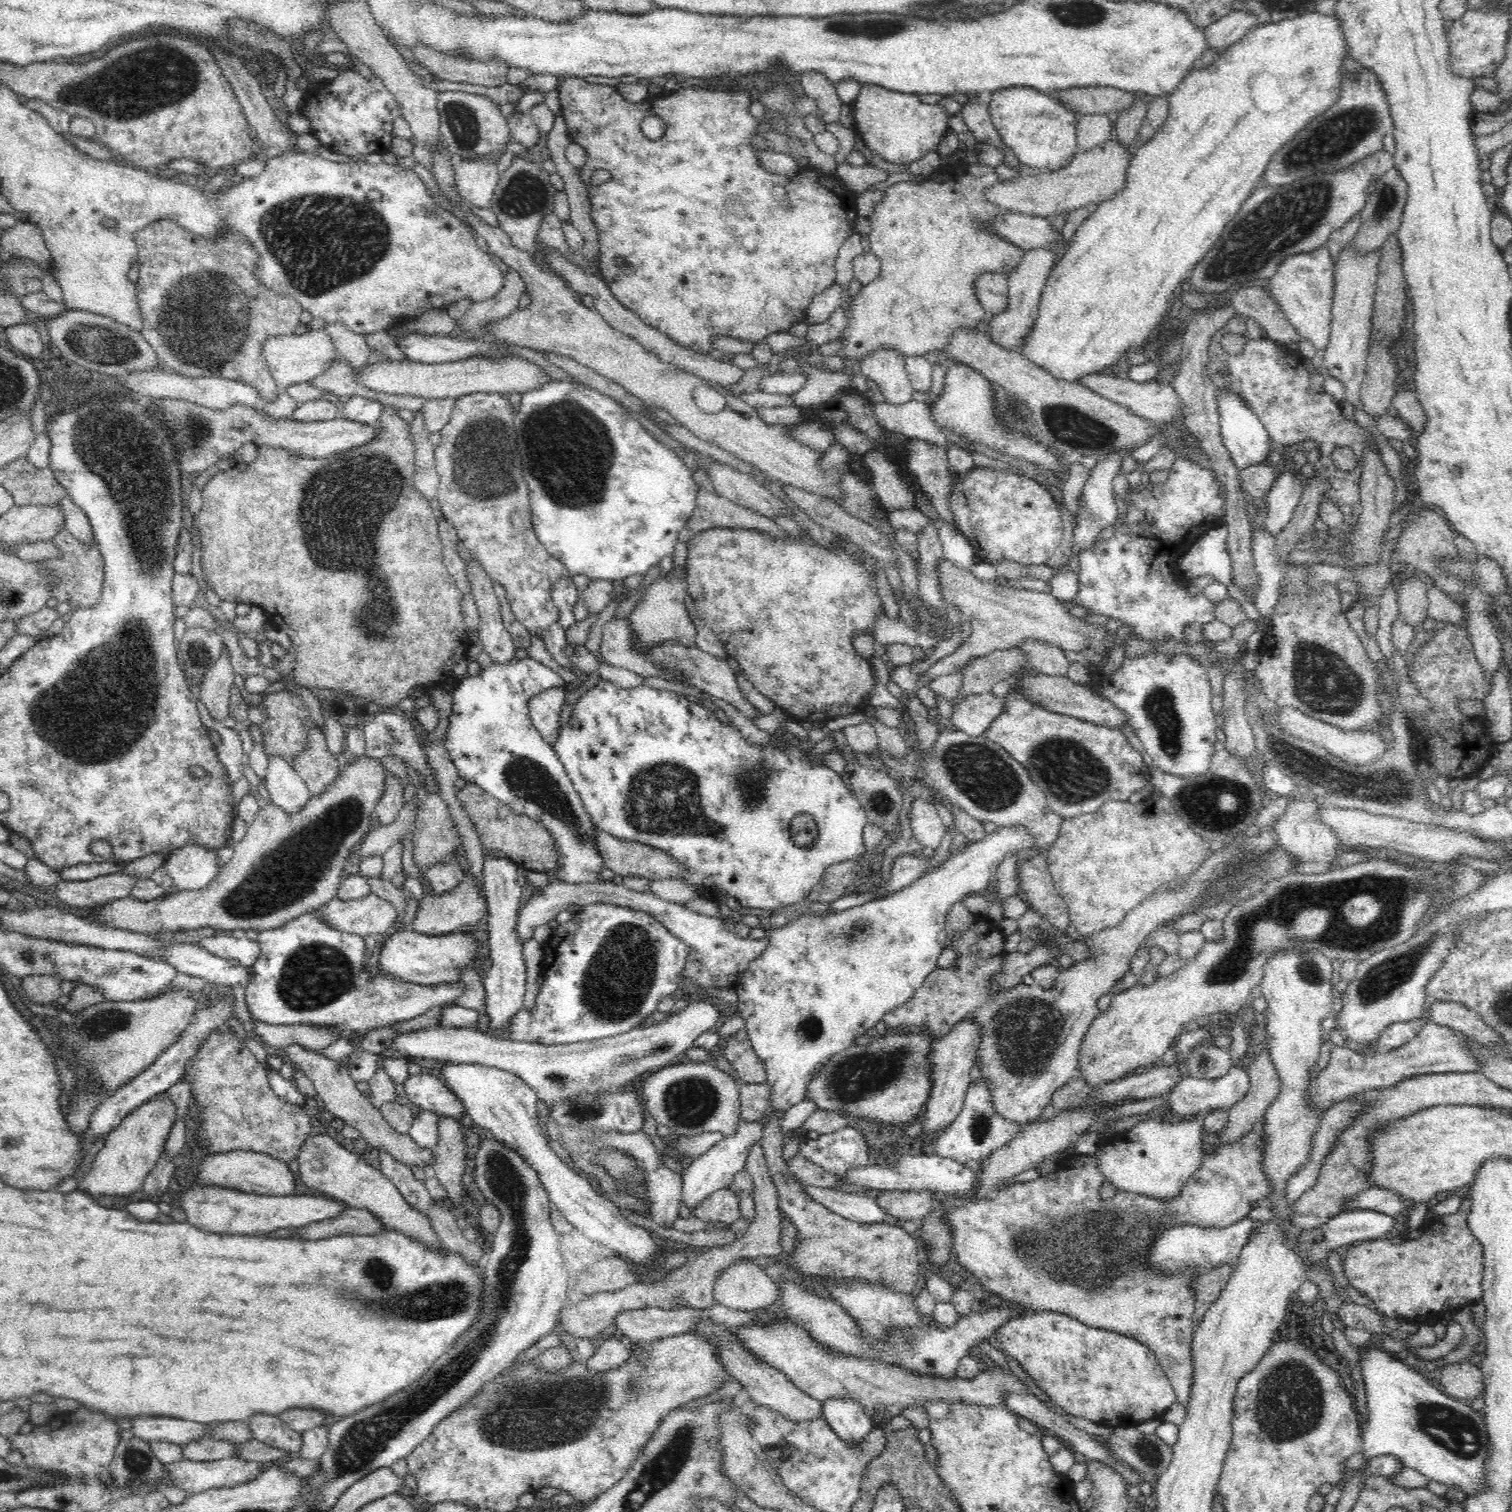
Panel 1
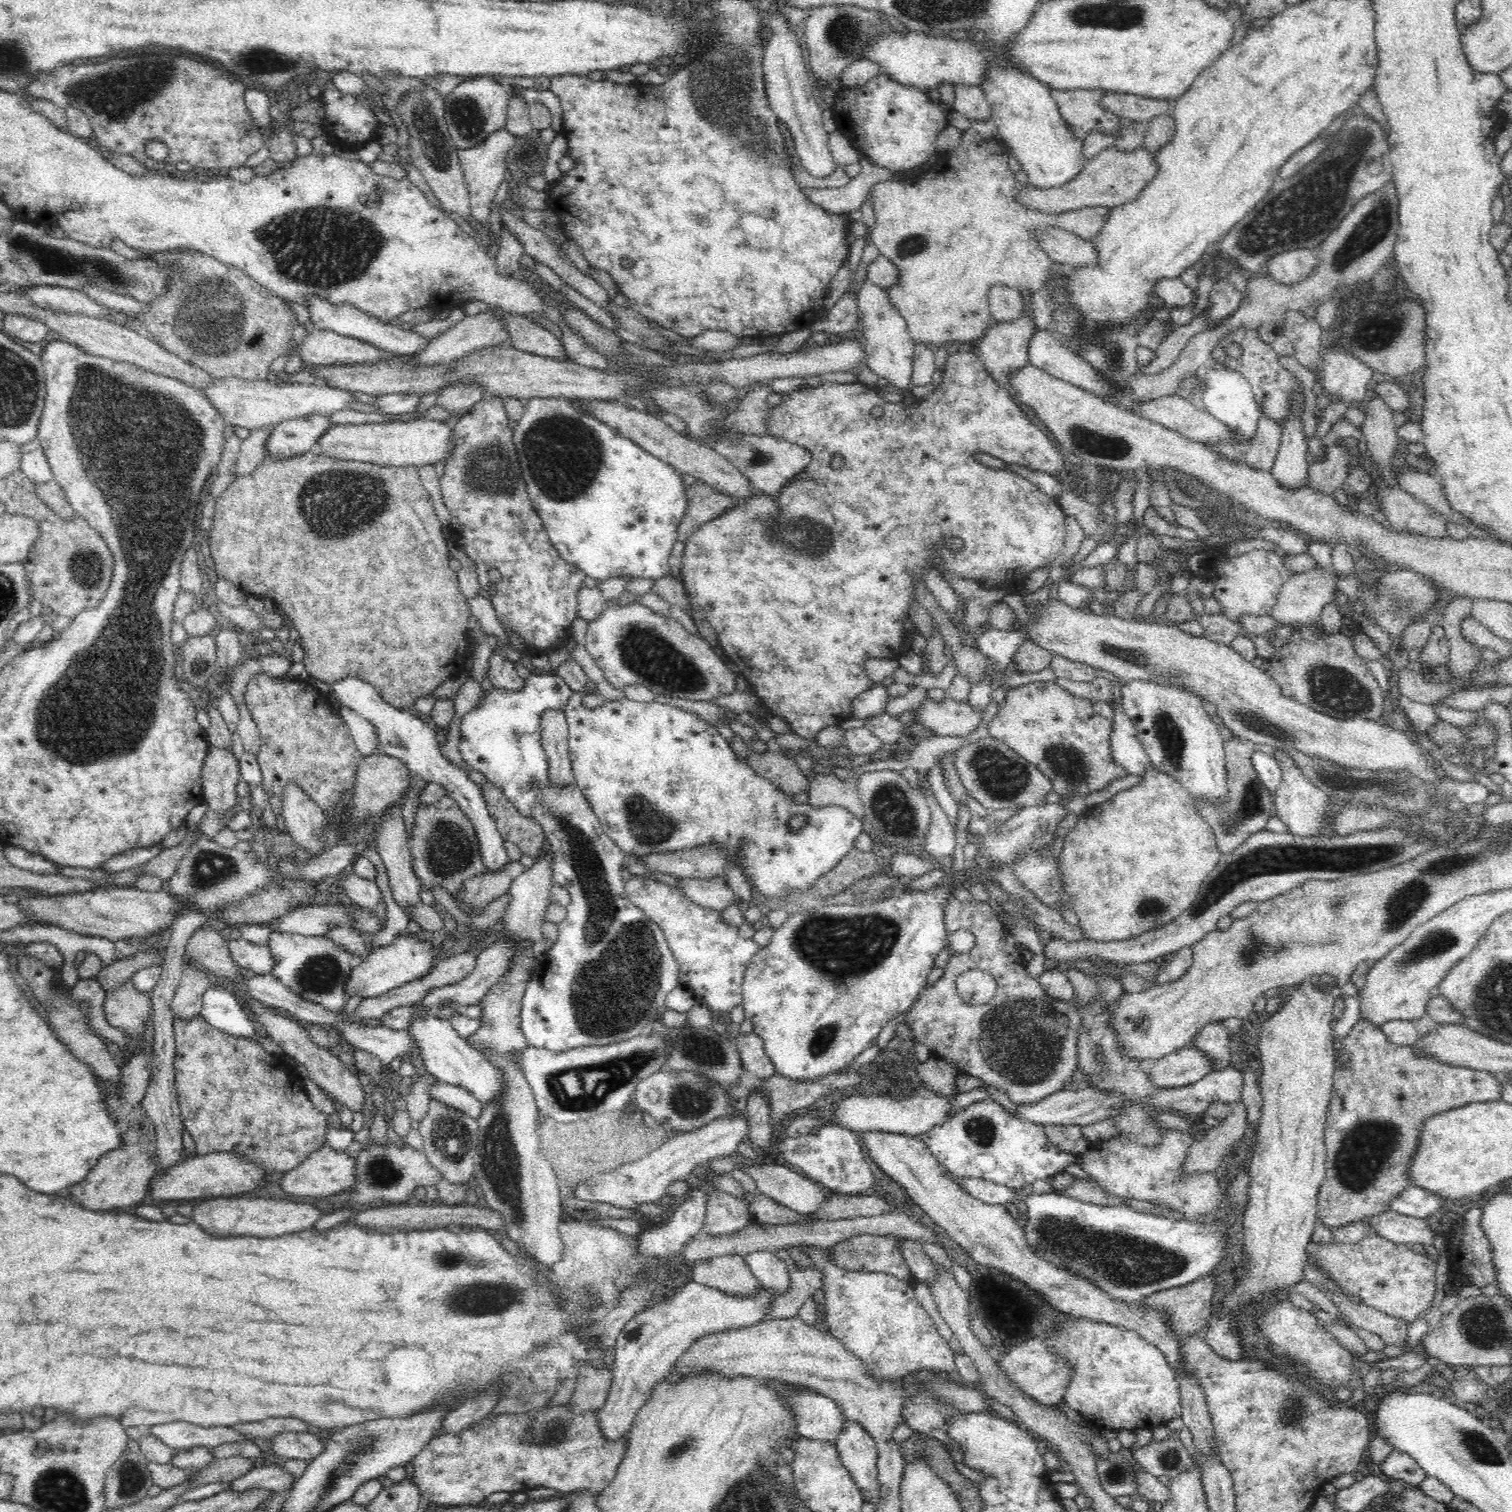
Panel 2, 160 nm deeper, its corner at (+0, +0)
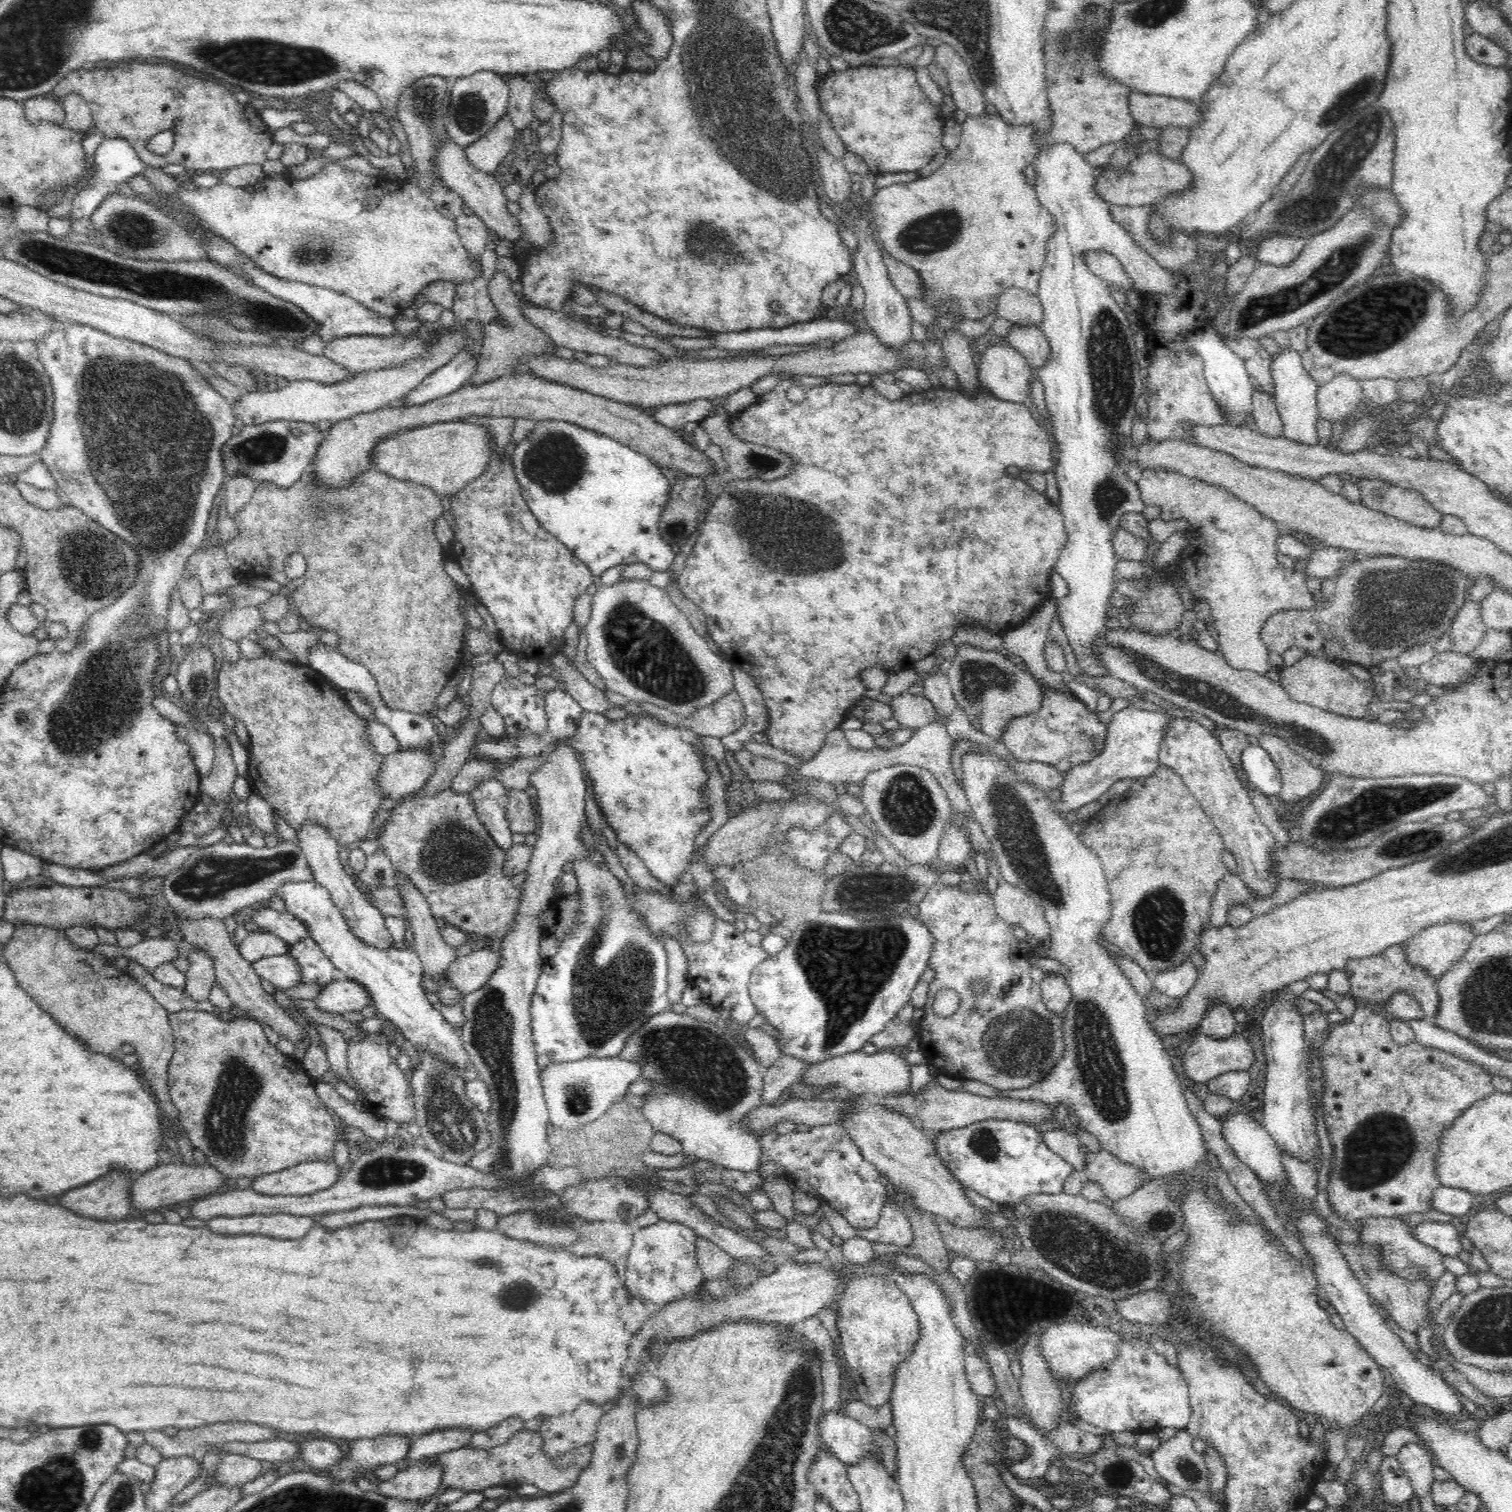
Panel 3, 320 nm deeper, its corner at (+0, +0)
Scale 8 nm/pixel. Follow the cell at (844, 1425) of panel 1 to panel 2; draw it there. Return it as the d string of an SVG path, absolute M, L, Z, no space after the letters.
M846 1420L835 1444L844 1468L862 1491L865 1502L880 1506L882 1491L878 1481L877 1444L861 1424Z

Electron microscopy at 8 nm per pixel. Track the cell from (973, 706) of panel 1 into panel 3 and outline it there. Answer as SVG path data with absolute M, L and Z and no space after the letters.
M904 692L893 696L889 705L893 710L893 718L902 728L920 728L931 723L937 715L934 705L923 695Z

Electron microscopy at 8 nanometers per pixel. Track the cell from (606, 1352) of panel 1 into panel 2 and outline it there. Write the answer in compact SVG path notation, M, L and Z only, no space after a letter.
M588 1366L582 1372L582 1376L576 1384L576 1392L569 1401L574 1414L599 1411L606 1403L612 1379L612 1367L608 1370L606 1368L596 1370L596 1368Z

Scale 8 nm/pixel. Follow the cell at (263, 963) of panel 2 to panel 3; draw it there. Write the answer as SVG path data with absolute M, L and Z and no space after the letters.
M288 953L260 958L251 965L260 978L269 980L279 990L300 985L300 965Z

